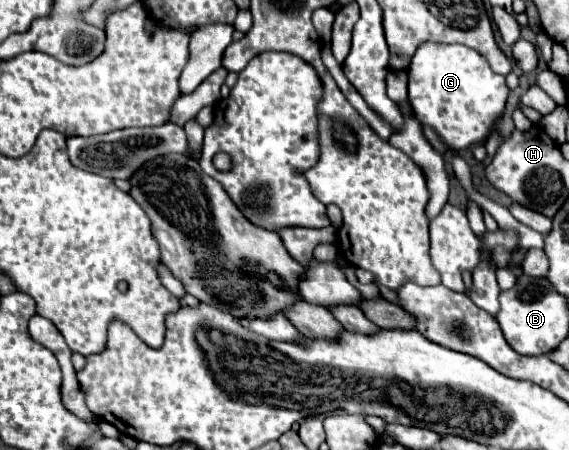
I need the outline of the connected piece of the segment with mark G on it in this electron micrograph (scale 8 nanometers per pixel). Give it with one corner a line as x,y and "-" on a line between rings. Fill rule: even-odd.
419,44
407,68
409,102
415,118
433,128
447,150
459,152
487,140
491,126
503,114
509,88
505,76
491,70
485,56
461,44

